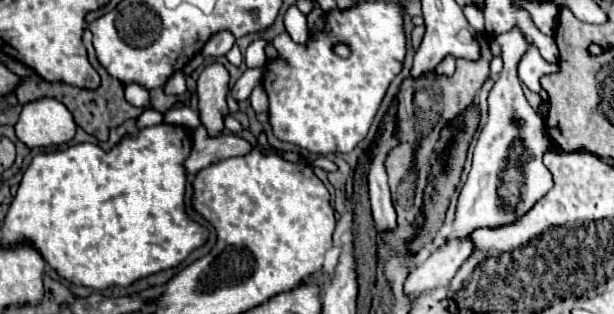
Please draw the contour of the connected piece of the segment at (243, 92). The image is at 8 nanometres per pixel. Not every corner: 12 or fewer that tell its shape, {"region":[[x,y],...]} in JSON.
{"region":[[265,67],[247,69],[230,90],[238,102],[247,100],[262,81]]}

